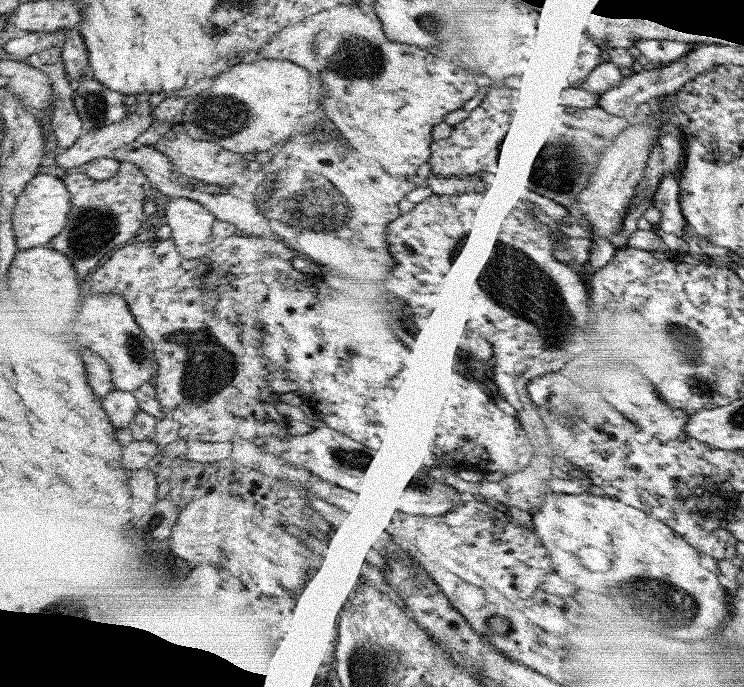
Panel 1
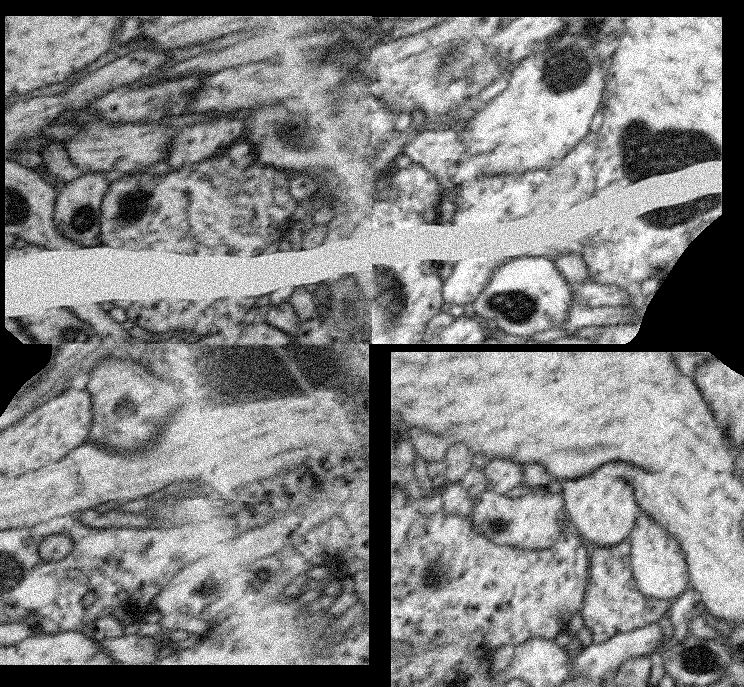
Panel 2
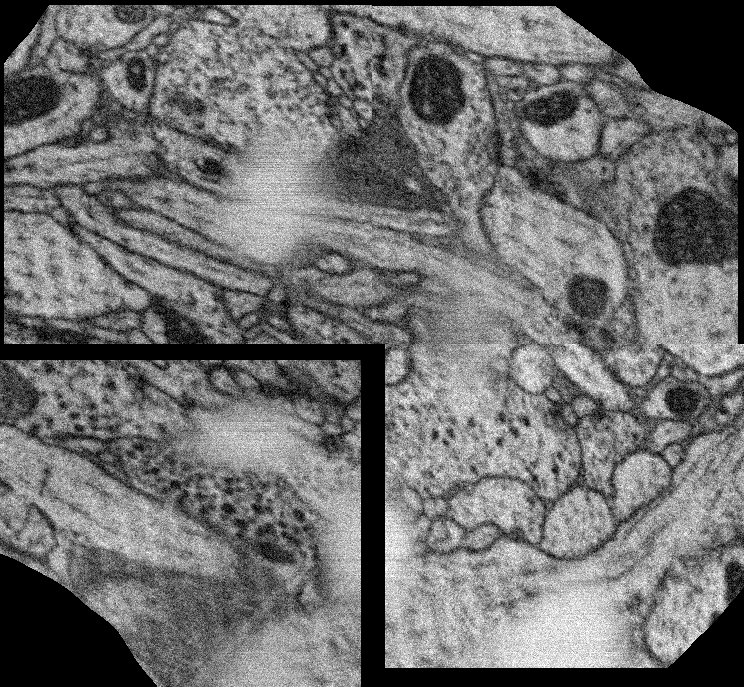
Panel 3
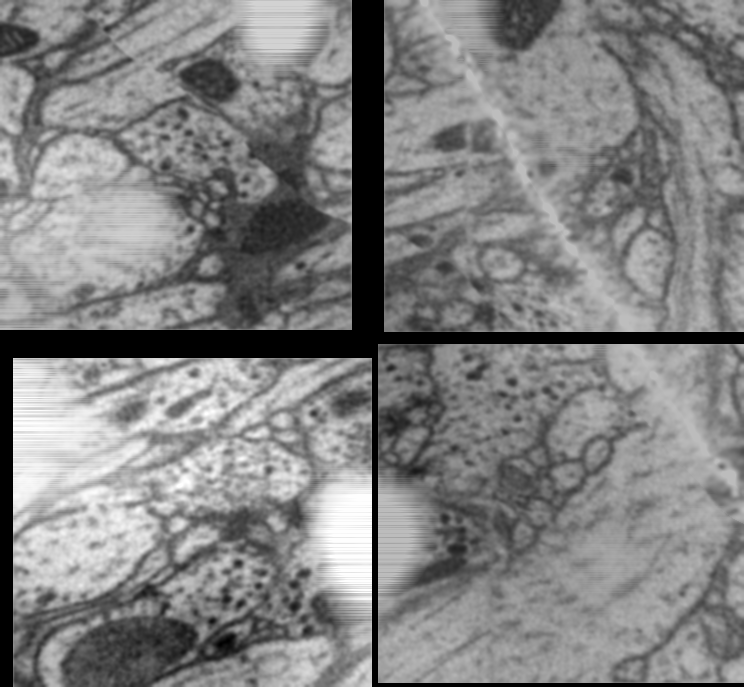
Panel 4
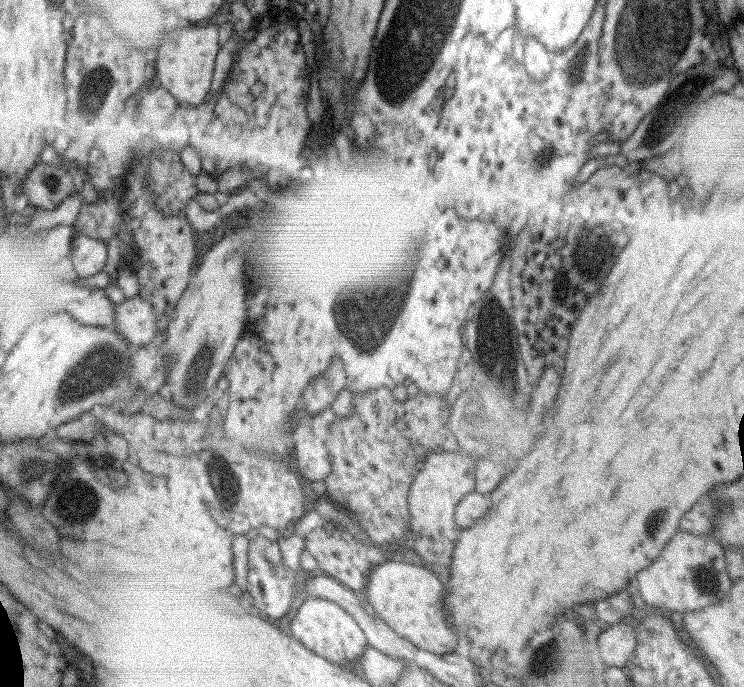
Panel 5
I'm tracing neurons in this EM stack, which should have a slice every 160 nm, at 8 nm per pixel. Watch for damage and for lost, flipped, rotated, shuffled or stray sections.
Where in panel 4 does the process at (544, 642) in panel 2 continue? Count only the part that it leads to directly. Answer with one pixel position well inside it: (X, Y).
(499, 262)

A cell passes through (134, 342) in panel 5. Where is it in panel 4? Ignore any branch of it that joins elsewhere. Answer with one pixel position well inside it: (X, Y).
(326, 50)

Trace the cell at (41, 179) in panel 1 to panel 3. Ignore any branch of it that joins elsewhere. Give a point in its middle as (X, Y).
(642, 477)

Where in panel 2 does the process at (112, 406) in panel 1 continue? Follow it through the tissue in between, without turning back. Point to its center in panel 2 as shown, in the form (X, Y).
(503, 474)

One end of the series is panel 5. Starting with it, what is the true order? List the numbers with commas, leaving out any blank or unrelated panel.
5, 4, 3, 2, 1

